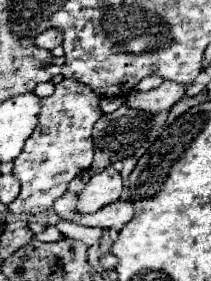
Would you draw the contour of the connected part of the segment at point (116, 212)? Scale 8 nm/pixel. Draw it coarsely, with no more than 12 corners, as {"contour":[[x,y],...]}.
{"contour":[[116,202],[94,214],[64,218],[82,226],[116,228],[132,220],[130,202]]}

